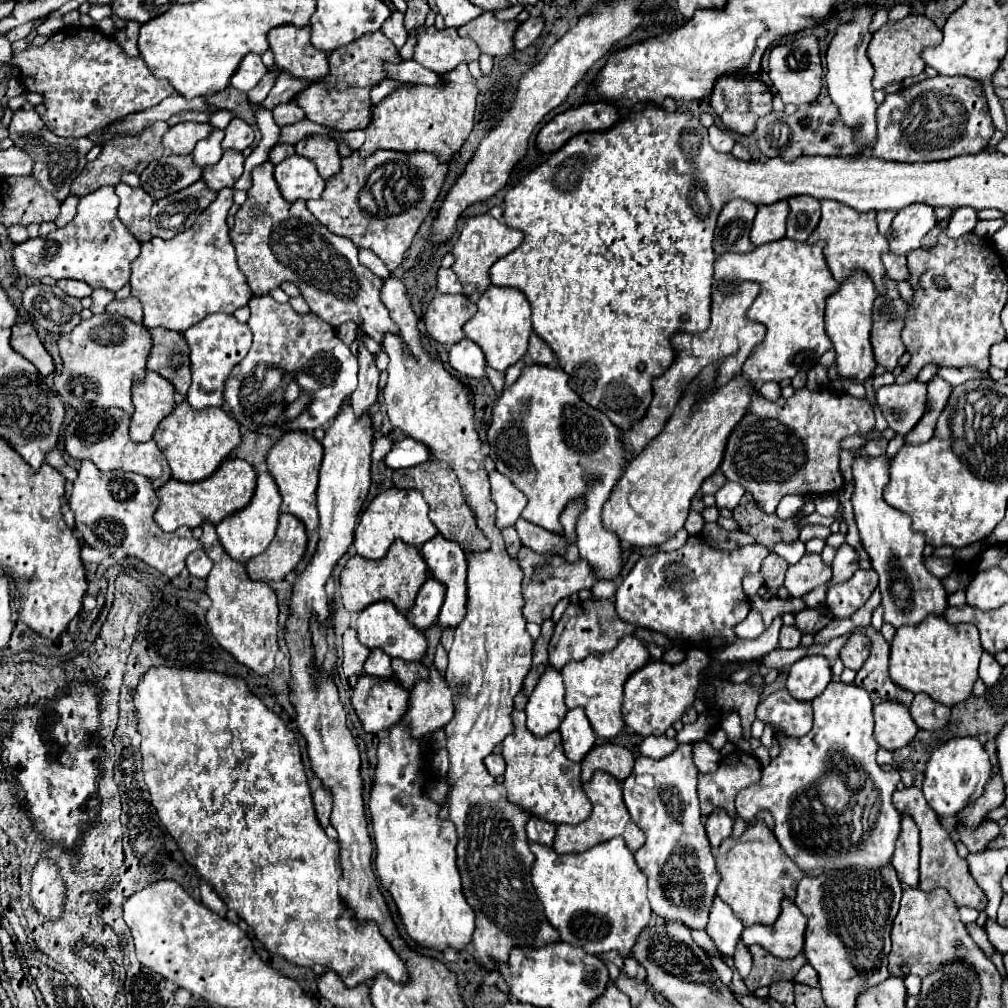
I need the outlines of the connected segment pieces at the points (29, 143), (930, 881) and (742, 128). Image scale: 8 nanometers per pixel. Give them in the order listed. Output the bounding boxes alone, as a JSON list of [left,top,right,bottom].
[[10,109,94,201],[910,797,988,911],[710,75,772,135]]

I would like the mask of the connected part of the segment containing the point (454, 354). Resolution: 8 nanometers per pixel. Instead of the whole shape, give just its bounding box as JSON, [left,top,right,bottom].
[448,339,486,379]

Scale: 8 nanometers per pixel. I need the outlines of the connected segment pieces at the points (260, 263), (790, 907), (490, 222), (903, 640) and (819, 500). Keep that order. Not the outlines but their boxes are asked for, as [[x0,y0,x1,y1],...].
[[230,161,396,343],[742,899,806,959],[452,213,524,295],[890,615,982,705],[814,493,840,517]]

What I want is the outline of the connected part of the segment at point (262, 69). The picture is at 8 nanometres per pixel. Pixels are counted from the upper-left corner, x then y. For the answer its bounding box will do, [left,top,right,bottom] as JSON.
[230,53,268,93]

